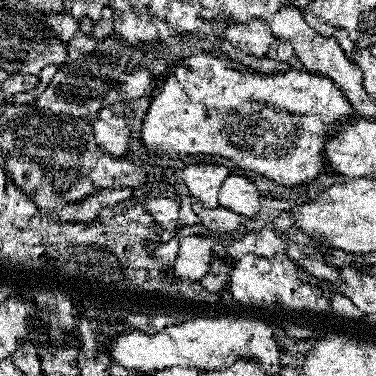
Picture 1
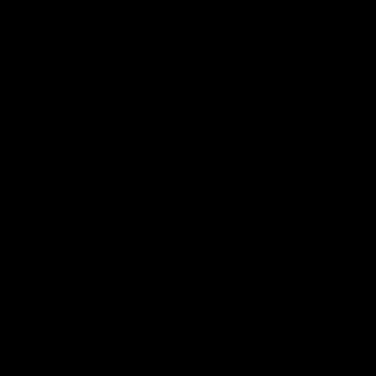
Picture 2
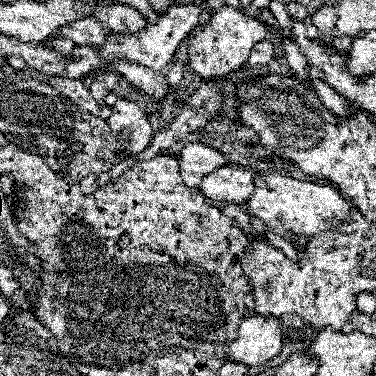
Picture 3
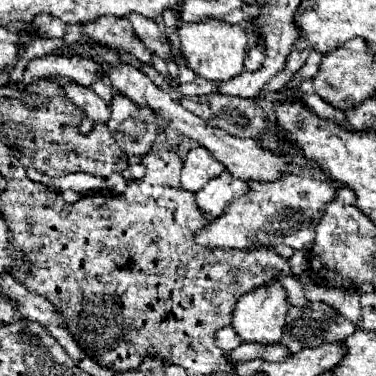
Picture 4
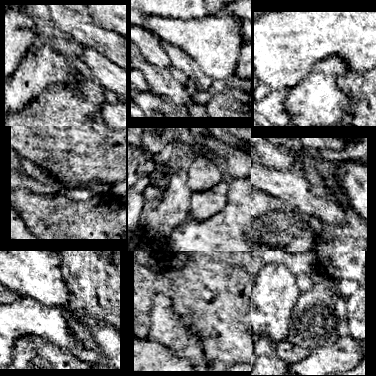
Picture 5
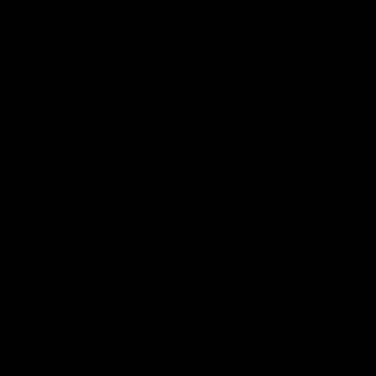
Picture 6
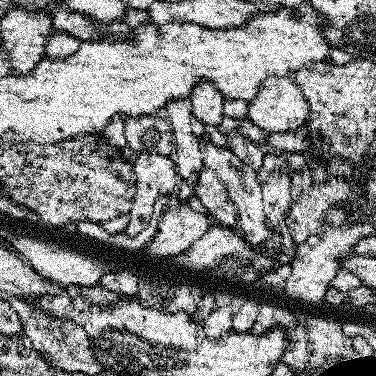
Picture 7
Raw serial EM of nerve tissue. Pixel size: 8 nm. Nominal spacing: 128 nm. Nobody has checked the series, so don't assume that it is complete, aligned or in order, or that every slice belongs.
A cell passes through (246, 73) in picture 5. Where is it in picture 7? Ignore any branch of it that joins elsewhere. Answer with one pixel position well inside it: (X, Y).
(233, 110)

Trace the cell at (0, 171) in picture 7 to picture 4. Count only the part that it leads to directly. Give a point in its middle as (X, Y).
(37, 121)

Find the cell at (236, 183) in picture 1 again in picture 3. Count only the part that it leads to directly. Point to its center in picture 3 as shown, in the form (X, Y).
(232, 183)

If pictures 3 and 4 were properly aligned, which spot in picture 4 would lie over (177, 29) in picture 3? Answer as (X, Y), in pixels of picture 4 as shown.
(179, 28)

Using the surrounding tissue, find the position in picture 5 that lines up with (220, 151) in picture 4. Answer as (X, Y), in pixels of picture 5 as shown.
(217, 156)

